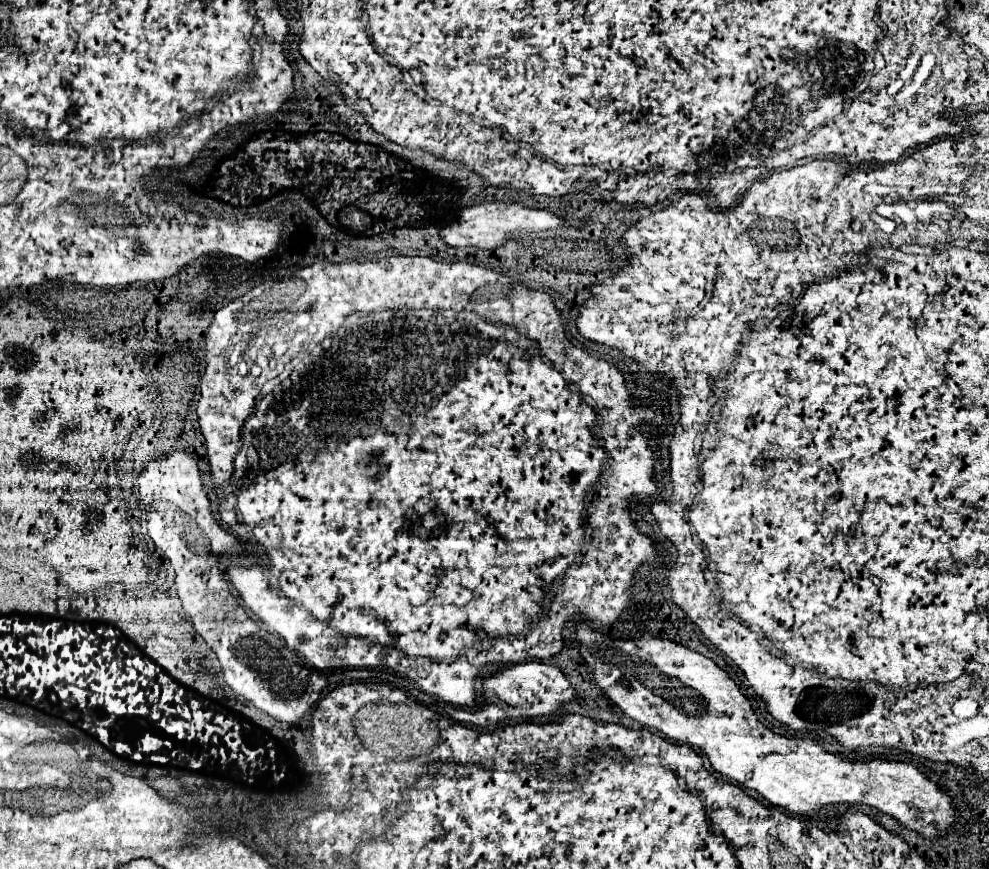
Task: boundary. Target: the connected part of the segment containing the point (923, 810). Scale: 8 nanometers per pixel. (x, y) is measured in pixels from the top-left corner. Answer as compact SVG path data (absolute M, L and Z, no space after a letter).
M587 624L575 626L579 654L583 662L593 670L591 678L593 682L605 692L605 696L629 718L637 720L645 728L655 728L663 736L683 742L689 746L697 746L711 762L711 766L739 782L745 788L757 790L767 802L773 806L789 808L793 814L805 814L813 816L821 812L827 804L867 804L871 808L877 808L885 814L891 814L895 820L899 820L903 826L923 834L923 836L937 836L947 830L947 826L955 820L955 808L951 806L951 798L947 798L929 778L925 778L915 766L905 762L887 762L887 760L871 760L871 762L849 762L835 754L825 752L817 742L813 740L797 740L797 738L785 738L775 732L771 732L767 726L763 726L749 700L741 694L739 686L727 676L725 670L721 670L713 660L707 656L693 652L685 648L683 644L677 644L673 640L665 640L659 636L645 634L641 638L621 640L621 638L609 638L601 632L589 630Z

